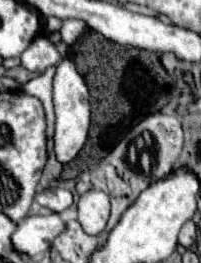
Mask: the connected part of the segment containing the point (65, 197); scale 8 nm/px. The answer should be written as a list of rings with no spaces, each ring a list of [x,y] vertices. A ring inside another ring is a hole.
[[[46,188],[44,192],[38,192],[34,200],[40,206],[50,208],[52,212],[64,212],[72,204],[72,192],[68,192],[66,188]]]

